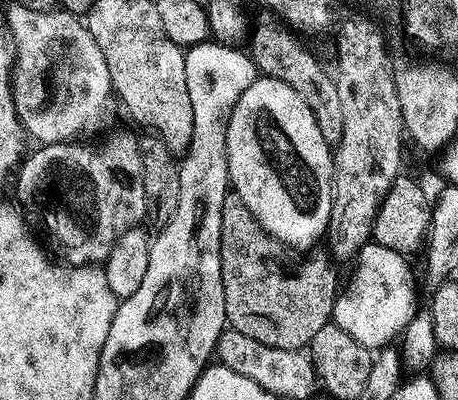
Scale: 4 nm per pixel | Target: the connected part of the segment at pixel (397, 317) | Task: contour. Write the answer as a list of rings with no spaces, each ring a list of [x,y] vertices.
[[[377,243],[365,244],[357,251],[356,258],[358,266],[354,269],[354,278],[344,285],[346,301],[342,295],[335,299],[333,324],[340,328],[344,325],[370,325],[370,329],[374,329],[374,341],[383,341],[389,346],[393,336],[405,330],[416,314],[407,258]]]

